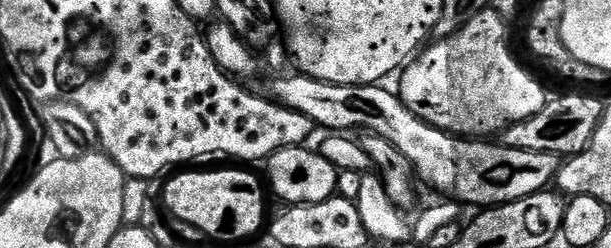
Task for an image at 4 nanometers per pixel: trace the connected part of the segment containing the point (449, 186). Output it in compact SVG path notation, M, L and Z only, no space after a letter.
M294 72L294 77L277 75L270 83L268 96L281 105L284 109L295 111L299 115L307 115L307 119L313 121L314 126L321 125L333 135L349 135L352 129L361 129L362 134L374 133L379 139L387 139L398 149L403 159L413 164L413 172L418 178L421 177L433 189L445 193L446 198L452 199L462 206L477 205L476 207L492 207L495 205L506 205L512 201L523 199L532 193L540 193L550 188L551 182L556 178L559 168L559 159L553 153L531 153L522 149L510 149L504 143L488 145L490 142L485 139L466 139L460 135L445 133L442 129L436 129L421 121L405 106L400 96L389 89L384 89L384 84L375 85L336 85L319 81L314 77L306 77L304 73Z

